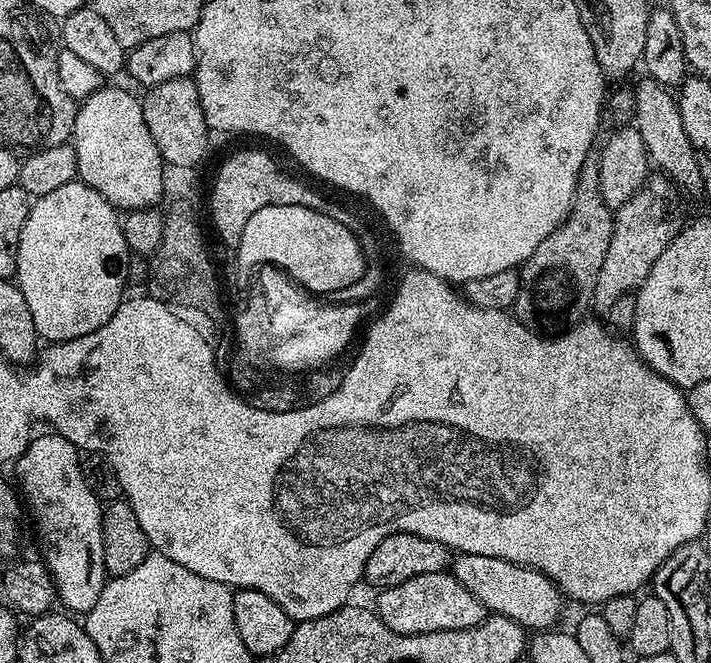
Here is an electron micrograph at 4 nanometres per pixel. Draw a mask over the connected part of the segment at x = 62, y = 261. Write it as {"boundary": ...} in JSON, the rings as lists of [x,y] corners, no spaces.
{"boundary":[[[79,179],[71,180],[66,186],[58,186],[58,190],[50,190],[50,194],[37,196],[32,201],[32,209],[26,218],[26,226],[22,226],[22,238],[18,242],[18,262],[16,263],[15,283],[18,285],[21,294],[26,298],[26,306],[30,306],[30,314],[34,318],[37,337],[43,338],[48,342],[59,342],[61,340],[73,340],[82,338],[110,322],[118,310],[120,301],[125,299],[126,291],[129,287],[127,280],[127,264],[130,257],[128,243],[124,237],[124,226],[122,216],[117,209],[113,208],[112,203],[98,190],[94,190],[89,184],[81,182]]]}

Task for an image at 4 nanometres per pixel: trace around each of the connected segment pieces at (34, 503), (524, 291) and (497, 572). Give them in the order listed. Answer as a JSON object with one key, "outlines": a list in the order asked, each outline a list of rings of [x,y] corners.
{"outlines":[[[[37,435],[29,440],[27,450],[15,461],[16,476],[20,479],[18,488],[22,493],[22,500],[27,511],[28,508],[32,511],[32,520],[36,523],[40,544],[44,547],[42,560],[48,566],[52,581],[56,583],[59,603],[65,604],[69,608],[65,608],[69,613],[87,614],[94,606],[94,602],[98,602],[98,594],[102,594],[106,583],[102,501],[92,493],[90,486],[86,486],[81,449],[69,442],[64,436],[48,435]]],[[[585,170],[580,173],[578,182],[576,183],[576,195],[572,197],[572,211],[565,215],[550,235],[545,238],[538,246],[538,250],[534,250],[534,254],[530,254],[530,258],[525,260],[520,273],[520,289],[518,290],[518,298],[514,305],[514,315],[518,322],[522,322],[522,326],[526,326],[531,332],[539,332],[541,334],[559,334],[568,331],[569,328],[581,323],[589,315],[588,307],[591,309],[594,304],[594,286],[598,282],[598,274],[602,270],[602,258],[606,258],[606,250],[610,246],[610,238],[612,237],[612,217],[613,209],[609,208],[604,202],[603,196],[600,194],[600,173],[596,170]]],[[[462,552],[451,561],[450,571],[458,582],[462,582],[462,586],[466,586],[466,590],[470,590],[470,594],[474,594],[474,598],[478,598],[478,602],[484,604],[489,613],[510,618],[526,630],[551,629],[555,625],[552,623],[560,616],[560,607],[566,603],[565,597],[557,588],[556,583],[546,574],[542,574],[537,568],[527,568],[521,564],[506,562],[502,558],[490,558],[486,554]]]]}

